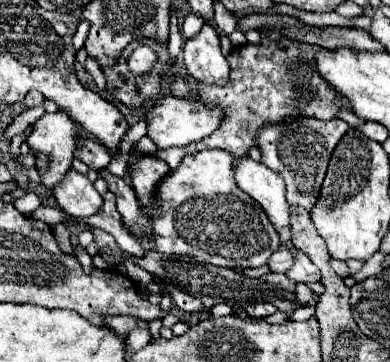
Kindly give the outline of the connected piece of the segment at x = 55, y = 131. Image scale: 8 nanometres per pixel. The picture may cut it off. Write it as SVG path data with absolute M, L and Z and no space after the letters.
M66 111L46 113L34 123L34 131L26 137L26 143L30 145L34 157L48 157L48 167L38 173L44 187L52 189L70 169L76 135L78 127Z

